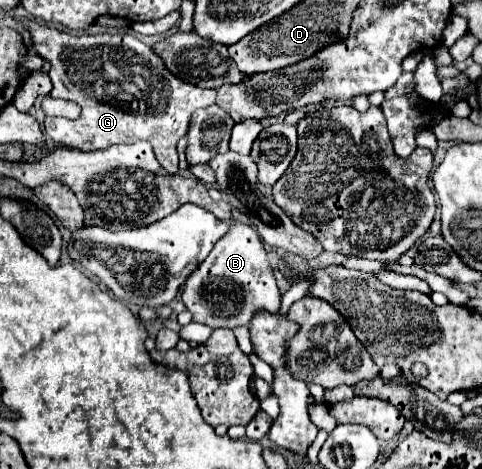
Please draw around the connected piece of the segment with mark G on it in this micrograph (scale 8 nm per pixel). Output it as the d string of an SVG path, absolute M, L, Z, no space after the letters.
M17 19L23 27L31 31L33 47L35 51L45 57L51 63L49 77L53 81L51 95L57 99L71 99L81 105L79 119L61 119L61 117L47 117L45 119L45 135L55 141L69 145L79 151L95 151L105 149L115 143L135 143L139 139L145 139L151 143L155 157L159 159L161 167L167 169L167 173L177 173L177 143L181 137L185 137L191 113L201 107L209 107L215 103L215 89L201 89L197 85L185 83L171 75L163 61L151 53L151 47L139 41L131 33L117 33L117 35L69 35L61 33L57 29L41 27L27 19Z

